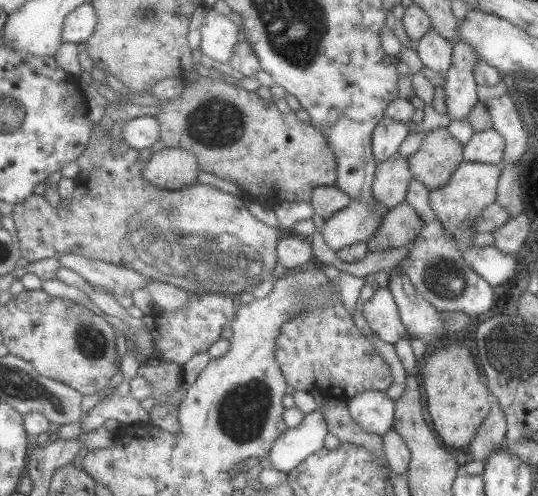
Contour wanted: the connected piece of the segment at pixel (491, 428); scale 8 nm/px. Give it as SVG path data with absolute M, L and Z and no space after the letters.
M492 399L490 414L484 419L478 434L469 444L473 461L486 462L496 450L504 446L507 426L506 416L500 409L498 400Z

